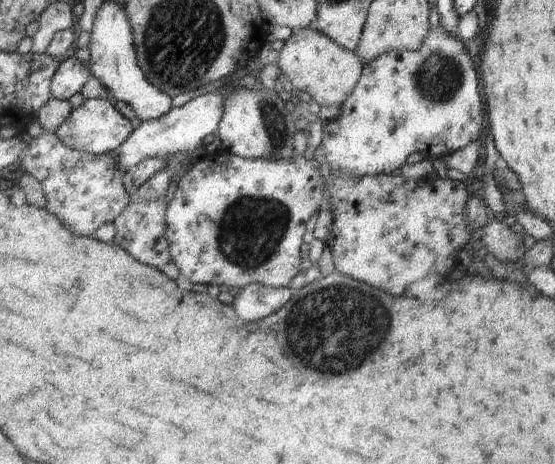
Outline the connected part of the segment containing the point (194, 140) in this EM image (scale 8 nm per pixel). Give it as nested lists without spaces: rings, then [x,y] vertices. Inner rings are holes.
[[[226,86],[198,96],[179,108],[171,109],[158,119],[148,120],[136,126],[133,134],[114,151],[119,155],[119,168],[132,172],[146,158],[169,157],[174,153],[190,154],[204,147],[204,139],[210,134],[217,134],[224,113],[224,98],[230,90],[233,90],[231,86]]]

